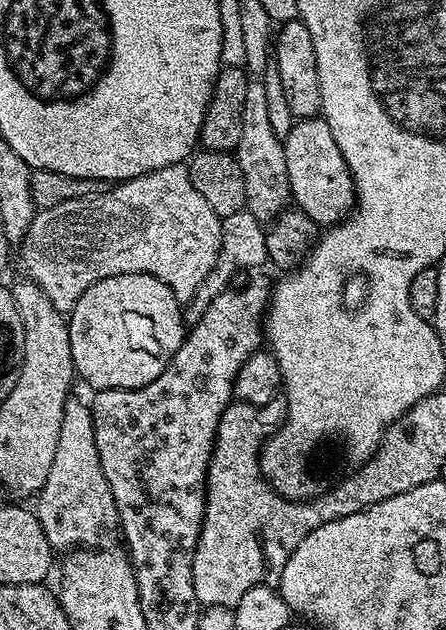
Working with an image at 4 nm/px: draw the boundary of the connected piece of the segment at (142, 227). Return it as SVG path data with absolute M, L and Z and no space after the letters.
M185 164L169 165L131 181L119 181L95 197L81 197L60 203L56 207L38 209L17 250L22 269L29 280L42 288L44 295L58 309L69 311L100 279L129 273L147 273L164 283L176 295L179 303L187 303L198 293L206 276L215 272L222 250L222 218L208 207L208 199L196 191L190 182L190 170Z

